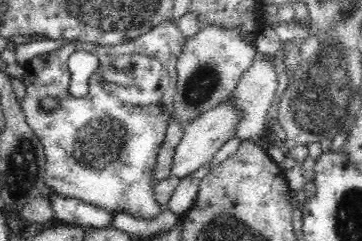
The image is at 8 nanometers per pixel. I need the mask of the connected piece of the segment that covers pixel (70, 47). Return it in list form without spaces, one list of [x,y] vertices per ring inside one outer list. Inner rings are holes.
[[[172,20],[162,21],[144,34],[119,45],[72,42],[32,59],[20,78],[26,86],[26,94],[20,105],[26,122],[44,146],[45,184],[48,188],[64,197],[100,206],[114,214],[122,212],[136,218],[152,219],[164,209],[155,198],[154,189],[158,182],[153,178],[153,169],[172,119],[173,97],[177,88],[177,59],[187,41]],[[76,51],[94,53],[99,59],[98,70],[90,77],[89,92],[84,97],[72,97],[68,90],[71,76],[67,63]],[[134,53],[158,59],[169,73],[169,86],[157,104],[144,107],[124,104],[106,88],[102,75],[112,61],[116,57]],[[46,98],[60,99],[58,107],[44,111],[40,101]]]

